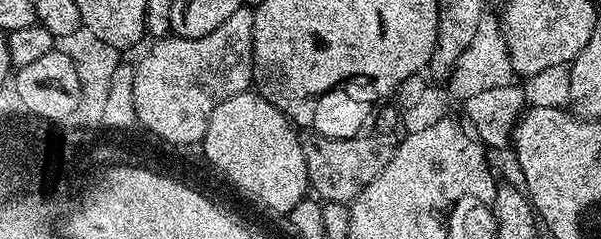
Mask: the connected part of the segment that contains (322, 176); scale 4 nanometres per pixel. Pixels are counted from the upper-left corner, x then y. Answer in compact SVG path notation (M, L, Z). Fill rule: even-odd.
M391 104L380 105L370 129L356 134L354 138L326 138L314 132L303 138L307 181L310 189L323 202L354 202L365 187L373 184L377 176L381 176L381 168L393 160L393 152L397 152L399 143L403 141L405 129L403 130L403 118L399 115L400 107L387 105Z

